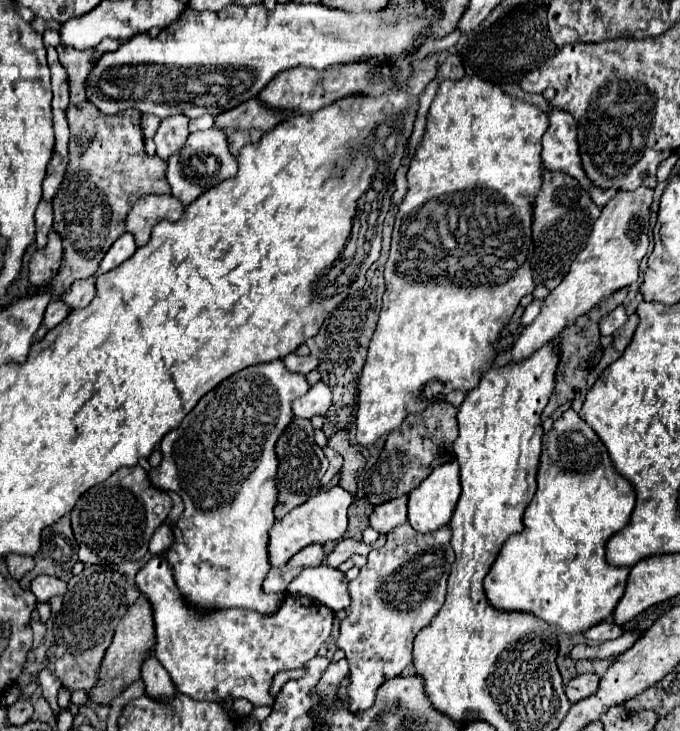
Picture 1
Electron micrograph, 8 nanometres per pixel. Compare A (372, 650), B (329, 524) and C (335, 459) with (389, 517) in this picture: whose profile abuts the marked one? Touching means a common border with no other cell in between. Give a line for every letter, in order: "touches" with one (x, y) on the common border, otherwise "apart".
A: touches (395, 527)
B: apart
C: apart

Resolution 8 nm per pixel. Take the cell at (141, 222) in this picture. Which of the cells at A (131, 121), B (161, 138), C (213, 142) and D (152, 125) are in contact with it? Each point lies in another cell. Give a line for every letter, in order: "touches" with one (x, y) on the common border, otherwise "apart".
A: touches (136, 201)
B: apart
C: touches (178, 199)
D: apart

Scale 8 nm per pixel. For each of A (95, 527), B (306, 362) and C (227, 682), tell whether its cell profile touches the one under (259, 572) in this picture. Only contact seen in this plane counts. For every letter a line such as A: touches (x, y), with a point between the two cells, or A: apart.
A: touches (154, 485)
B: touches (292, 371)
C: touches (216, 607)

